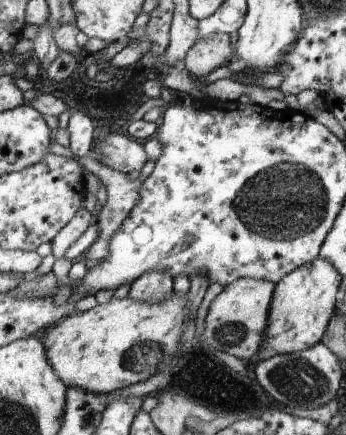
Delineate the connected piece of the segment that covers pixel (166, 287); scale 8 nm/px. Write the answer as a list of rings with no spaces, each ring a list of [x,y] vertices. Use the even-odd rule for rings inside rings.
[[[154,270],[146,272],[137,279],[129,292],[130,297],[146,303],[157,303],[167,300],[174,290],[174,280],[169,271]]]

